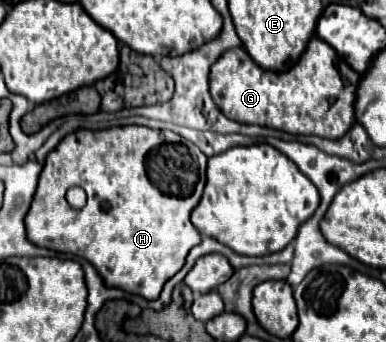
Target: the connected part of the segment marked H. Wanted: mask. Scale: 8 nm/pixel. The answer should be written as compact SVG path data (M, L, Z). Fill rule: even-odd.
M146 126L110 130L80 128L64 136L46 156L38 178L38 190L24 218L28 240L42 248L86 258L106 286L138 294L146 300L156 300L166 280L184 266L190 248L200 244L200 232L192 226L190 212L200 202L206 184L206 160L208 158L200 148L174 132L158 132ZM72 186L80 186L88 196L86 206L80 210L66 202L66 192Z

